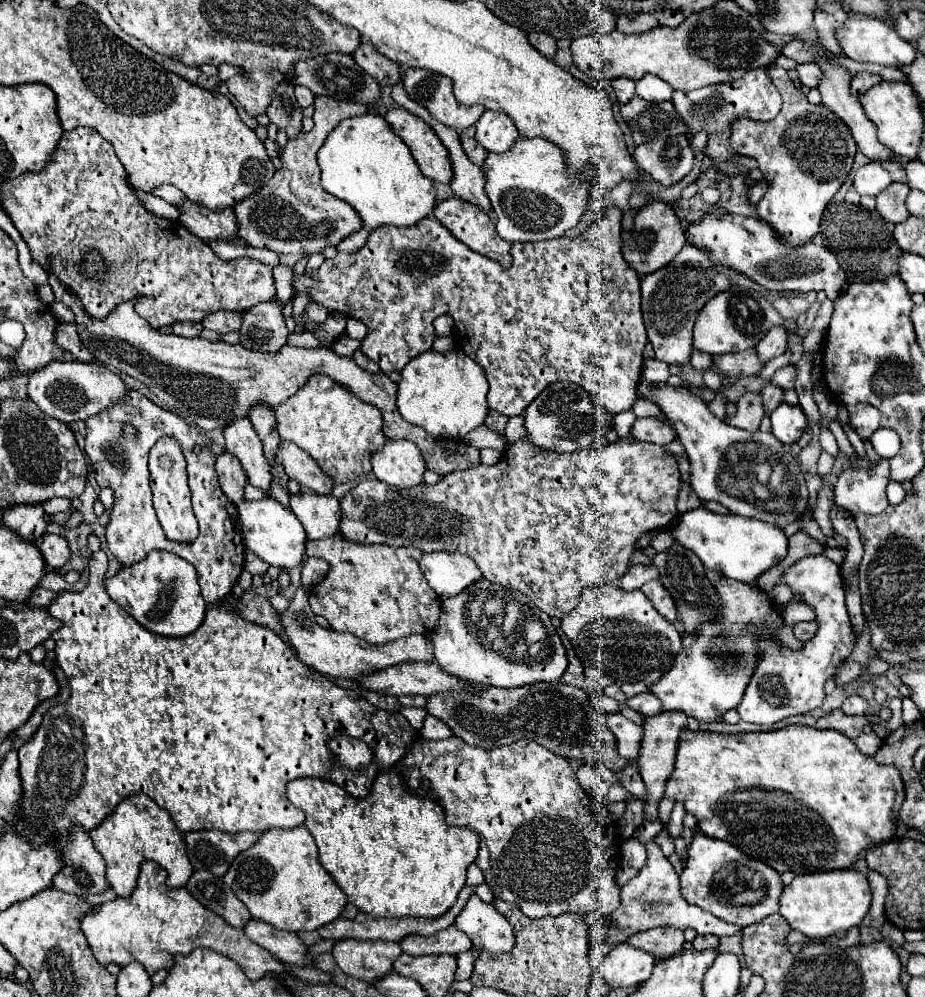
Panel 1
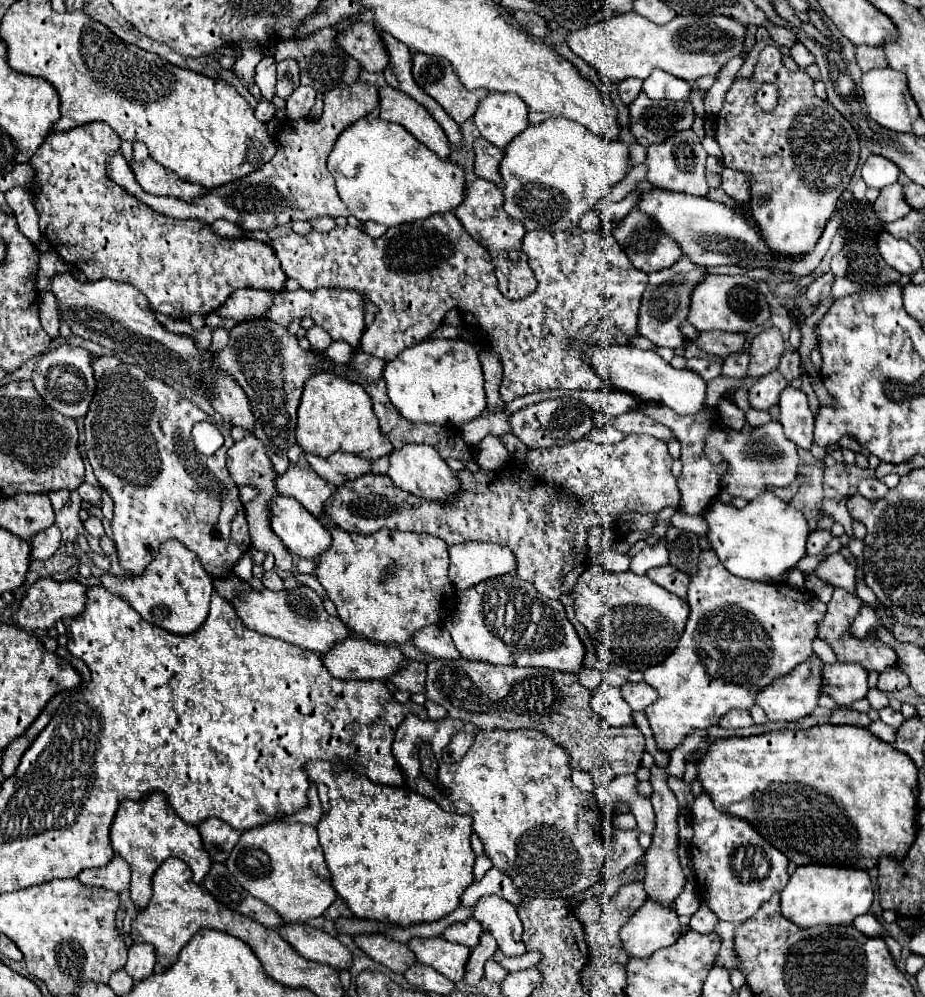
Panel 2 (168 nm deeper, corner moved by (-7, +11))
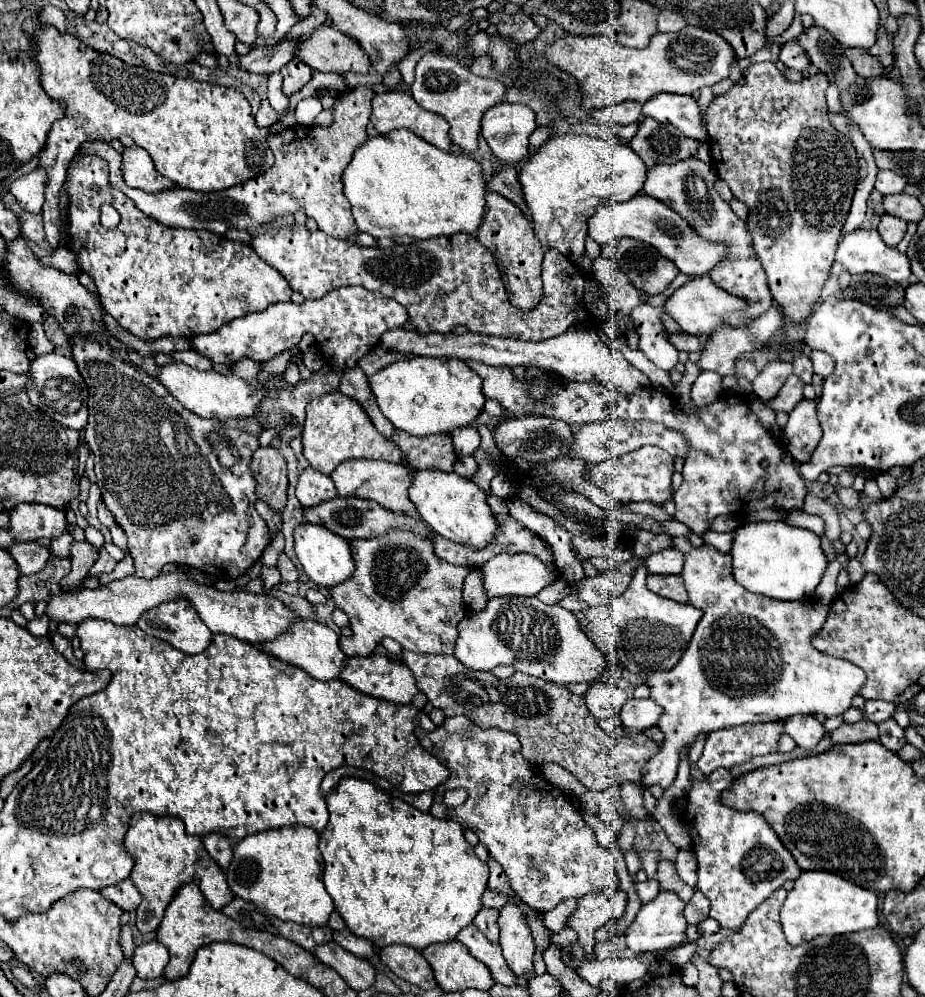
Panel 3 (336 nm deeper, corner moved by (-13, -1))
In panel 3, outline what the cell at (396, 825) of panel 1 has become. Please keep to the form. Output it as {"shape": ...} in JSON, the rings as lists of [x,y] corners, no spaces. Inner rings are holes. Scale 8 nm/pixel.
{"shape":[[[358,777],[340,779],[340,783],[326,795],[326,805],[330,819],[320,833],[318,845],[324,857],[322,881],[334,901],[334,909],[356,937],[372,941],[376,949],[400,943],[422,951],[432,943],[448,943],[456,939],[456,935],[472,923],[482,907],[488,865],[472,853],[460,823],[422,813]]]}

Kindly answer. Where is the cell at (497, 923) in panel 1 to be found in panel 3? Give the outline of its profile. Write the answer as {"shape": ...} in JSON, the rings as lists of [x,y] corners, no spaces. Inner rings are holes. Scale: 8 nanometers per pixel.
{"shape":[[[508,903],[500,909],[498,925],[500,925],[498,943],[502,947],[506,963],[518,977],[524,977],[528,981],[534,979],[536,977],[534,953],[538,951],[538,947],[528,927],[526,915],[522,913],[520,907]]]}

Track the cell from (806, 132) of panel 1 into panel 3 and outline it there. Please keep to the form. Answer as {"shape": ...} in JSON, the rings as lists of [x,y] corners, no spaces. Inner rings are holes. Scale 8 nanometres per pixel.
{"shape":[[[764,61],[764,63],[754,63],[750,67],[746,67],[742,71],[742,77],[744,77],[744,85],[736,83],[732,89],[728,89],[726,93],[722,95],[716,95],[712,99],[712,103],[708,105],[706,109],[706,129],[708,129],[708,135],[710,135],[710,151],[712,151],[712,159],[714,159],[714,167],[716,167],[716,173],[720,179],[724,179],[730,187],[730,191],[734,193],[736,199],[740,199],[742,203],[746,203],[748,207],[748,231],[754,239],[754,249],[756,249],[756,255],[768,275],[768,285],[770,285],[770,291],[772,291],[772,297],[774,297],[774,303],[782,307],[782,313],[784,313],[784,323],[790,325],[790,323],[804,323],[810,315],[812,315],[812,309],[814,309],[814,303],[820,299],[820,291],[828,279],[828,273],[830,273],[830,267],[834,263],[834,255],[836,255],[836,249],[838,249],[838,239],[842,235],[842,227],[844,227],[844,221],[846,221],[846,215],[850,211],[850,203],[852,203],[852,195],[854,195],[854,189],[856,189],[856,181],[858,181],[858,159],[856,159],[856,151],[852,147],[852,143],[840,135],[828,121],[828,109],[826,109],[826,97],[824,97],[824,91],[828,87],[828,77],[826,73],[818,71],[814,75],[806,75],[802,77],[802,81],[788,81],[778,69],[774,63],[770,61]]]}

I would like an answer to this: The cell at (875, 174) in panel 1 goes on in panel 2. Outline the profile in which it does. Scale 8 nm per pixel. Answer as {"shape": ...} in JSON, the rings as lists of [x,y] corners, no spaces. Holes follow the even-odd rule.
{"shape":[[[870,155],[862,165],[862,179],[872,189],[884,189],[892,185],[900,175],[900,169],[882,155]]]}

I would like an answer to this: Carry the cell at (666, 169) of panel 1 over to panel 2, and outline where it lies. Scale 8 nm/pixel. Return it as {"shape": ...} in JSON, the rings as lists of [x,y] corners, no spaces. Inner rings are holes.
{"shape":[[[682,131],[678,135],[668,137],[666,141],[660,141],[660,143],[654,143],[648,147],[646,179],[658,189],[668,189],[668,191],[672,189],[672,191],[682,191],[682,193],[690,193],[690,195],[706,195],[708,193],[708,183],[704,177],[706,157],[708,157],[708,153],[704,151],[702,143],[692,133]]]}

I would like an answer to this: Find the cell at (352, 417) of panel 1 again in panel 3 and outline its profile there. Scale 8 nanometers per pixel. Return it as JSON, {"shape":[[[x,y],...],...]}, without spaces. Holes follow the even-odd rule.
{"shape":[[[340,391],[326,393],[308,403],[302,447],[302,453],[310,461],[310,465],[324,475],[330,475],[342,461],[348,459],[386,459],[392,463],[402,461],[402,451],[390,439],[376,431],[364,409],[354,399],[342,395]]]}

